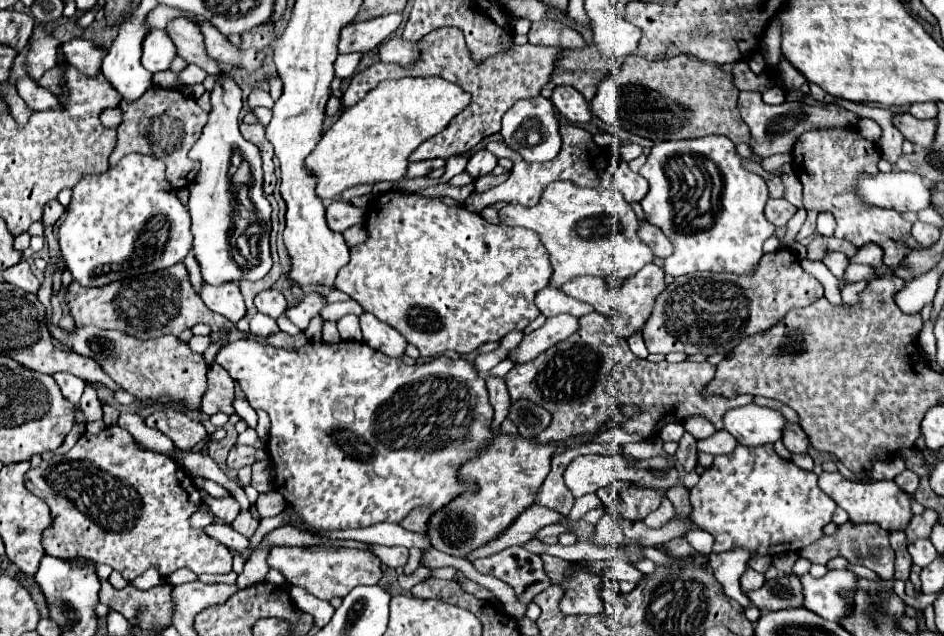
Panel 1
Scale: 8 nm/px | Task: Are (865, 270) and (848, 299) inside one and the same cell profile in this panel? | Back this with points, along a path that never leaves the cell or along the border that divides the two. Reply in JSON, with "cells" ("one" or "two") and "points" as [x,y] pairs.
{"cells":"two","points":[[841,287],[844,286],[844,284],[857,283],[862,280],[867,281]]}

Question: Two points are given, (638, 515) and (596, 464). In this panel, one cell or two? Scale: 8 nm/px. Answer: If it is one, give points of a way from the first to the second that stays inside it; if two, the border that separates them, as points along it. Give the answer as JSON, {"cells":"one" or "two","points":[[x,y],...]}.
{"cells":"two","points":[[597,491],[613,483],[623,482],[624,484],[636,485],[636,487],[643,489],[651,488],[656,489],[658,492],[664,492]]}

